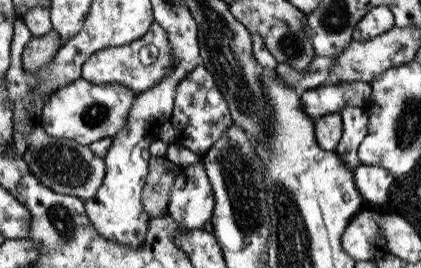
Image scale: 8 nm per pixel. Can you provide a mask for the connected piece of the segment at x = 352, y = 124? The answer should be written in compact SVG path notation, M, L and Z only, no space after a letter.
M345 106L338 111L343 122L343 133L334 152L342 162L351 169L360 163L357 150L363 138L367 135L369 114L361 107Z

